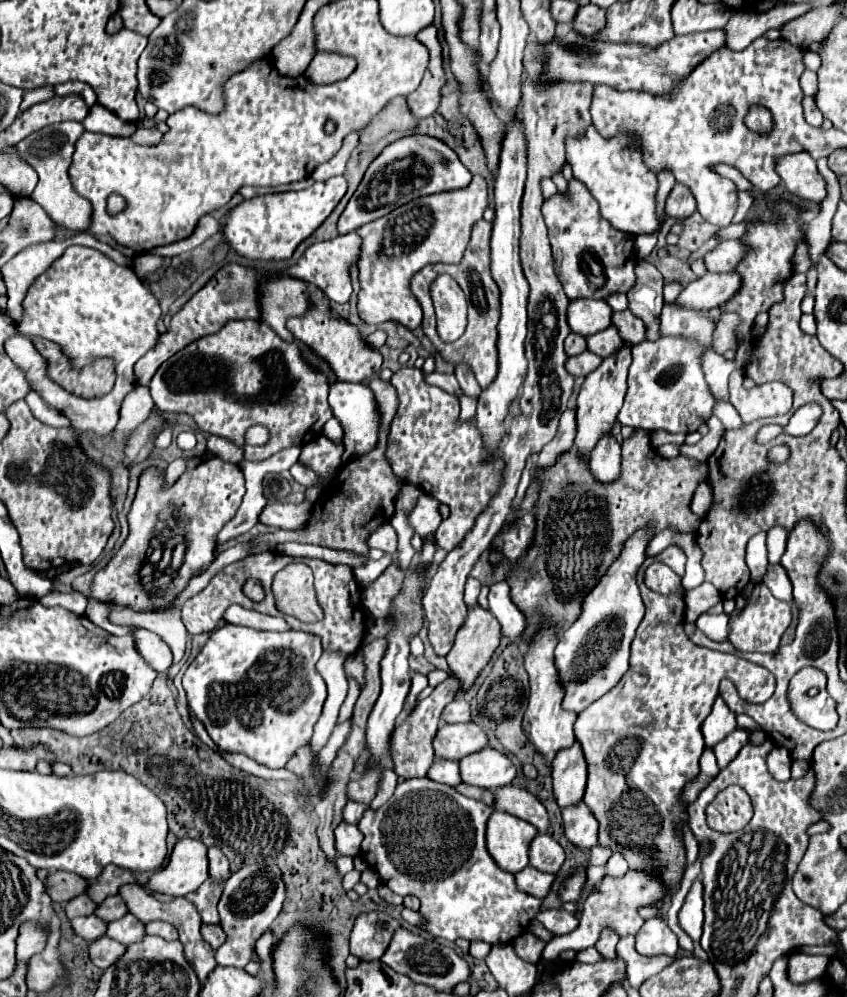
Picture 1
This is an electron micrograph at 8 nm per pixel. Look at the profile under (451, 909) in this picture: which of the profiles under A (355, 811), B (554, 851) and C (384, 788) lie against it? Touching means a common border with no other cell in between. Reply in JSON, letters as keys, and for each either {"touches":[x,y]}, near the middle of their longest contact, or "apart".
{"A":{"touches":[362,815]},"B":"apart","C":{"touches":[386,801]}}

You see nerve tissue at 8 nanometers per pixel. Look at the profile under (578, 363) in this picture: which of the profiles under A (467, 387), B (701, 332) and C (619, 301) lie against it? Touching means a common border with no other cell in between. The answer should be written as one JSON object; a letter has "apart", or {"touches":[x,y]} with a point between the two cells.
{"A":"apart","B":"apart","C":"apart"}

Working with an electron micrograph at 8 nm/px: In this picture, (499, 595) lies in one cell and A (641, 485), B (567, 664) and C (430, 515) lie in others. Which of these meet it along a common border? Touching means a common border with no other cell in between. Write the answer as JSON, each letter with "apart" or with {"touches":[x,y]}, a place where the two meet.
{"A":{"touches":[516,606]},"B":"apart","C":"apart"}

